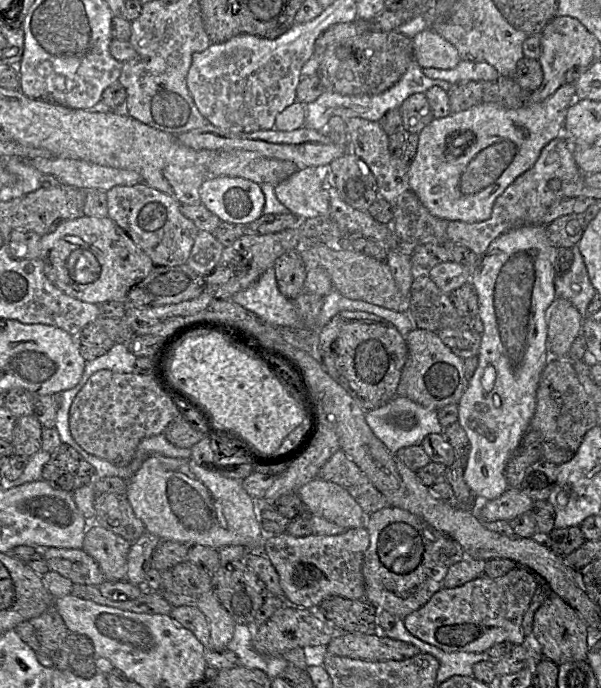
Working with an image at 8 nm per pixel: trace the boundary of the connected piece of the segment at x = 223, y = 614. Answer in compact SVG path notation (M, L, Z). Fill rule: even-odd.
M212 590L203 594L196 606L206 616L210 627L210 646L225 649L234 635L236 622L220 604Z

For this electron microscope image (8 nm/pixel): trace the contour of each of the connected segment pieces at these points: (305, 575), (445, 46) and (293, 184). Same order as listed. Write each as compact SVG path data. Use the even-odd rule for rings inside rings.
M366 527L346 529L335 535L311 534L305 537L295 537L285 532L268 535L263 553L279 575L285 603L316 610L319 603L330 595L350 599L365 598L363 562L369 542Z
M432 29L412 38L413 58L424 68L453 69L461 61L456 48Z
M305 167L275 185L277 199L294 215L309 219L328 215L326 169Z

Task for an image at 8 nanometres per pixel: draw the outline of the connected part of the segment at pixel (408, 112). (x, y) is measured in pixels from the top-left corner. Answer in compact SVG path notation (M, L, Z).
M415 93L403 101L400 108L402 129L419 134L433 119L433 111L425 93Z

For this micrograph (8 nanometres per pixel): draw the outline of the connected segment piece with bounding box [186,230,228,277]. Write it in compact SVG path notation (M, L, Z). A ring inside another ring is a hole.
M199 230L186 264L206 277L217 266L226 247L228 246L223 246L213 233Z

